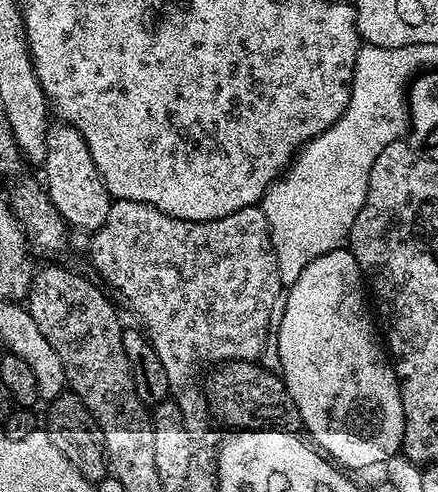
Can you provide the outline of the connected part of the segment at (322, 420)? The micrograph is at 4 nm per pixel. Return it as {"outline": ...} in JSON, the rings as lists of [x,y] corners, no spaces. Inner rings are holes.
{"outline":[[[349,247],[333,248],[328,254],[320,254],[320,258],[308,262],[300,278],[289,285],[280,308],[282,321],[276,324],[278,353],[282,363],[280,375],[296,402],[301,423],[304,428],[306,424],[307,430],[314,435],[313,443],[331,461],[339,465],[347,464],[342,465],[347,469],[370,468],[373,464],[382,466],[390,457],[399,455],[406,421],[398,373],[394,371],[380,340],[378,345],[374,337],[374,324],[366,309],[362,284],[364,288],[362,267]]]}

